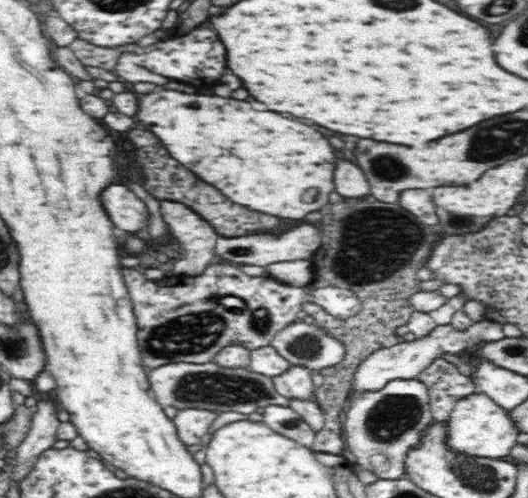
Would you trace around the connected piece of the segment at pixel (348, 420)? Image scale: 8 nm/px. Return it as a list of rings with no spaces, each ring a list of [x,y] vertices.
[[[416,378],[389,381],[375,393],[357,395],[342,419],[342,437],[349,461],[375,473],[379,479],[407,478],[407,453],[423,443],[423,433],[435,422],[428,401],[424,382]]]

